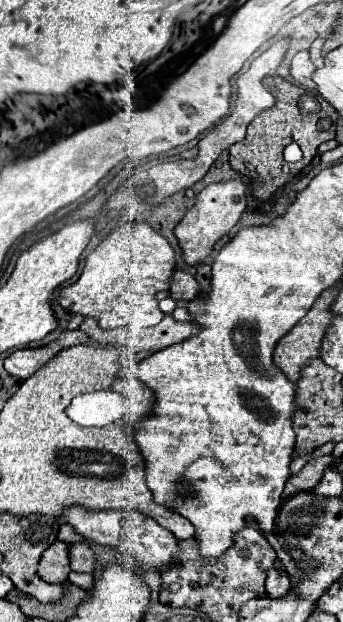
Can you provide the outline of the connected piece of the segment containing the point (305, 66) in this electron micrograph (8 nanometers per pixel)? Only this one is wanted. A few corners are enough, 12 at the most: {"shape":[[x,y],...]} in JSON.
{"shape":[[309,52],[293,56],[291,76],[299,86],[311,90],[315,64]]}

